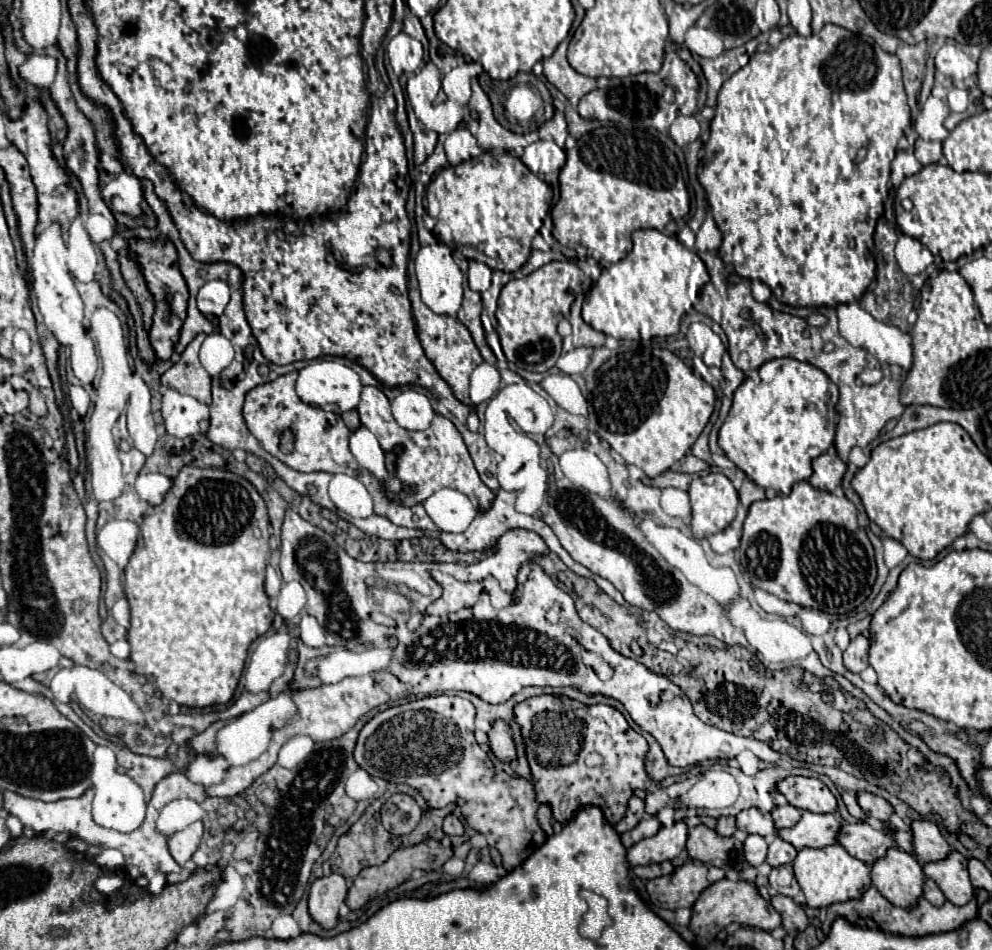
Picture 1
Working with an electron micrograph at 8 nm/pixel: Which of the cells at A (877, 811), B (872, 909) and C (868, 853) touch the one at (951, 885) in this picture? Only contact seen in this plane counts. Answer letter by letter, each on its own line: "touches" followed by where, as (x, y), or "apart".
A: apart
B: touches (962, 904)
C: apart

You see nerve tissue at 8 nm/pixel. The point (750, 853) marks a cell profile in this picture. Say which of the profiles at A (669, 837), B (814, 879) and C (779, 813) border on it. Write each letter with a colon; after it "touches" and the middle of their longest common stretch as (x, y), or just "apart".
A: apart
B: apart
C: apart

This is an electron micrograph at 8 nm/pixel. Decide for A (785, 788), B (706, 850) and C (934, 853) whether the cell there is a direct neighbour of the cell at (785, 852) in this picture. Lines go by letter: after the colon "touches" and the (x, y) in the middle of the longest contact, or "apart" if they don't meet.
A: apart
B: apart
C: apart

